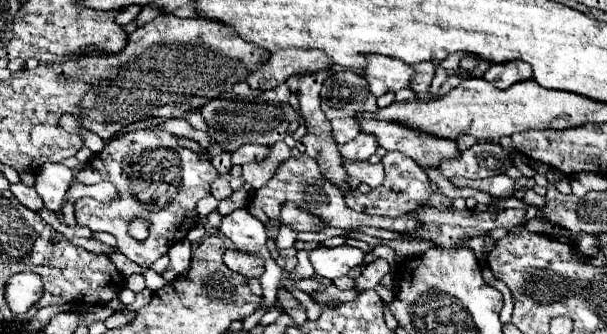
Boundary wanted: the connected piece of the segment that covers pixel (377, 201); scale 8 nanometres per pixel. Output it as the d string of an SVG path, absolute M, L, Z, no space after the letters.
M394 151L394 153L386 153L382 157L382 165L384 165L384 175L386 181L382 187L372 189L370 193L348 193L346 195L346 205L354 211L366 213L366 215L382 215L382 217L402 217L408 215L410 211L424 207L432 189L430 189L430 179L426 177L424 169L414 165L414 161L410 161L406 155Z

